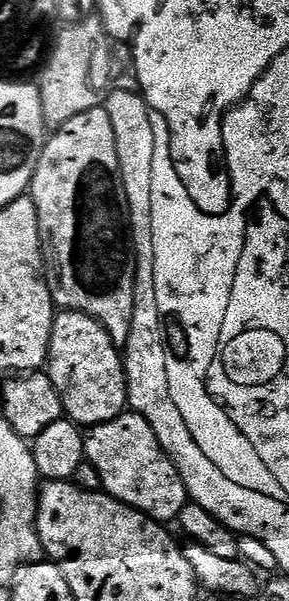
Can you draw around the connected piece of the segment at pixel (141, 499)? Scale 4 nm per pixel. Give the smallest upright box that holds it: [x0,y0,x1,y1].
[84,409,187,525]

